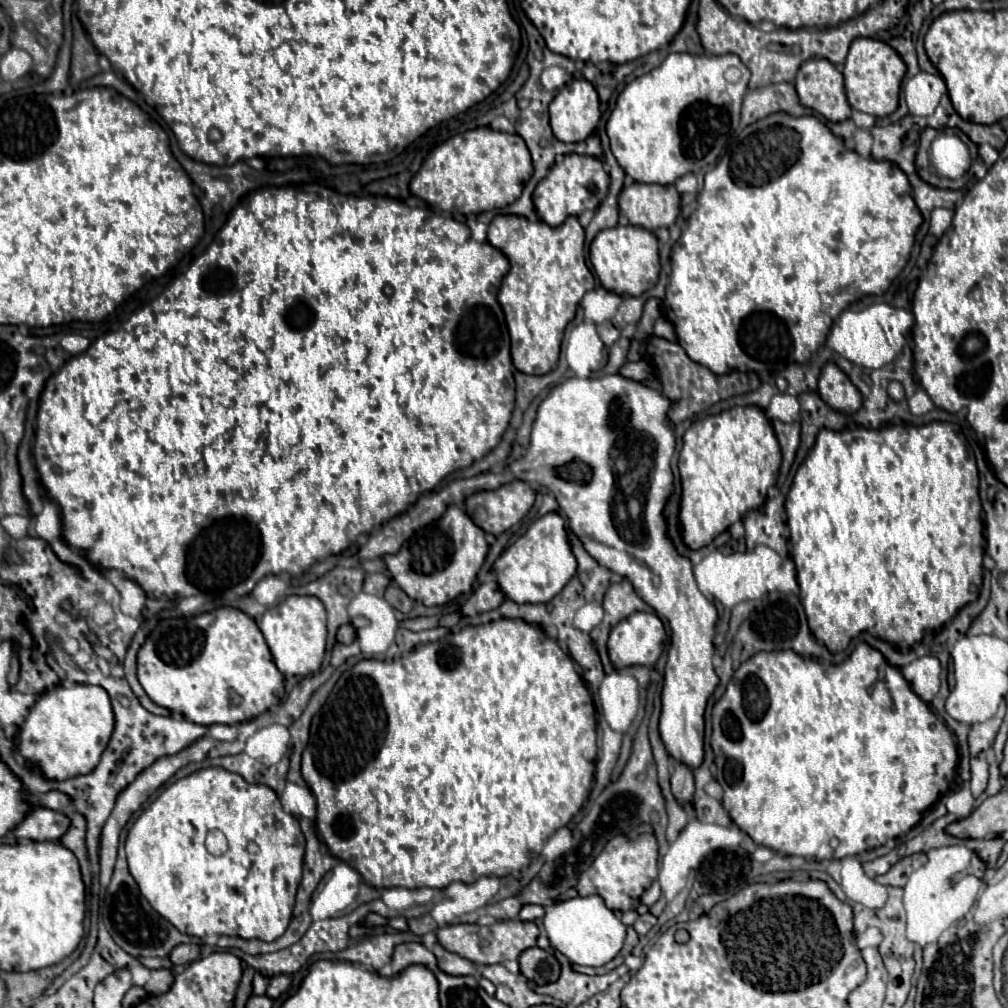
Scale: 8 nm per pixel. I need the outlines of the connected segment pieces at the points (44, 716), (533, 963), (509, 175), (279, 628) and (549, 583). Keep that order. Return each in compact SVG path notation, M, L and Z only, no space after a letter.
M59 685L53 691L41 695L31 707L19 733L19 753L37 769L45 779L65 781L91 773L113 733L113 709L105 689L95 685Z
M539 947L525 949L519 957L519 965L521 965L521 973L529 981L535 981L537 985L557 981L559 973L561 973L561 965L555 959L555 955L551 951L539 949Z
M478 127L467 133L457 134L436 146L425 160L415 177L409 183L409 189L415 197L443 211L459 211L461 215L479 215L491 209L503 209L511 205L523 191L523 185L533 175L531 155L525 141L519 135L507 135L493 131L489 127Z
M291 595L279 605L267 609L259 619L259 629L271 649L273 661L283 675L309 675L317 673L325 657L327 641L327 613L317 597Z
M551 511L537 519L525 535L503 551L493 569L499 573L497 581L507 599L515 603L549 603L577 573L577 559L571 549L565 515Z

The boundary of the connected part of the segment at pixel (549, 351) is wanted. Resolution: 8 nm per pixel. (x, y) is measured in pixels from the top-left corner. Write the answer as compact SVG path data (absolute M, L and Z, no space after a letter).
M497 215L487 229L487 239L511 265L501 283L497 301L505 313L511 337L513 365L525 375L545 375L557 367L565 327L575 319L577 305L585 291L595 285L589 267L585 269L583 227L577 217L569 217L553 229L543 221L529 223L517 215Z

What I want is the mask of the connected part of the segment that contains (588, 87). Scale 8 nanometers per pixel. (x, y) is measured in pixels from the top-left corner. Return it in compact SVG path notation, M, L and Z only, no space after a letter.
M585 79L569 81L549 105L553 135L563 143L587 139L601 117L595 87Z

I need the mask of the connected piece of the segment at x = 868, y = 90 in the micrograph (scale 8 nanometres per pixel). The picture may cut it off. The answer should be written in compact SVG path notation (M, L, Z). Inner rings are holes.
M855 39L847 61L843 65L843 77L845 77L845 89L847 89L847 101L853 109L869 113L873 117L887 117L897 109L899 89L905 75L905 63L901 57L883 41L875 39Z

